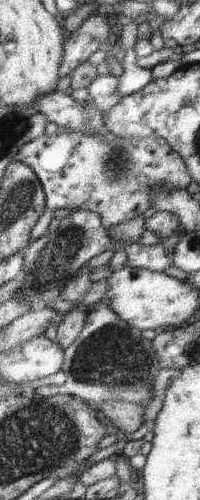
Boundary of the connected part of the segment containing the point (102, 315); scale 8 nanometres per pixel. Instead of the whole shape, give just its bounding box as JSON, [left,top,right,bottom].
[23,300,161,406]

